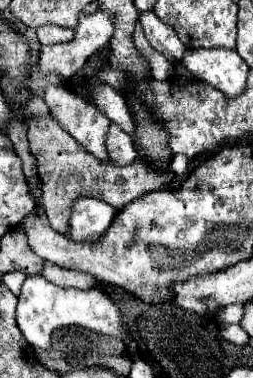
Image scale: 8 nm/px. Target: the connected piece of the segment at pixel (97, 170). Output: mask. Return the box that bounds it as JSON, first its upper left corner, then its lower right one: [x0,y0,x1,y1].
[27,118,175,233]

